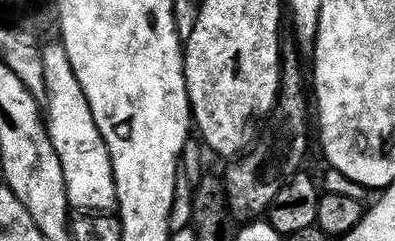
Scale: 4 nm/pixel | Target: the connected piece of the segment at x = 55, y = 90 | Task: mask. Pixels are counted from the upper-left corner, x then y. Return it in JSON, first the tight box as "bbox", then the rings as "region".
{"bbox":[42,44,118,211],"region":[[[60,44],[45,45],[42,53],[44,55],[44,75],[48,85],[46,102],[49,104],[48,106],[46,104],[46,110],[50,117],[52,143],[62,160],[62,168],[66,176],[68,205],[78,210],[115,211],[118,199],[112,167],[112,153],[108,151],[106,140],[94,120],[90,100],[74,72],[70,56]]]}

